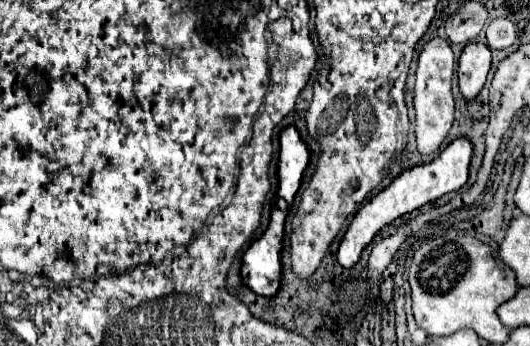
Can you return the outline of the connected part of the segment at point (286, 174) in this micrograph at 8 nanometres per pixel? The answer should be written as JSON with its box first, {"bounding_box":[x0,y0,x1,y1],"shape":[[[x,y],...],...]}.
{"bounding_box":[277,126,311,204],"shape":[[[287,126],[281,132],[279,140],[281,140],[281,152],[279,152],[279,192],[277,194],[287,204],[291,204],[301,186],[303,172],[309,166],[311,150],[303,142],[295,126]]]}

